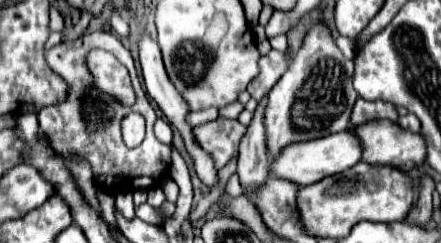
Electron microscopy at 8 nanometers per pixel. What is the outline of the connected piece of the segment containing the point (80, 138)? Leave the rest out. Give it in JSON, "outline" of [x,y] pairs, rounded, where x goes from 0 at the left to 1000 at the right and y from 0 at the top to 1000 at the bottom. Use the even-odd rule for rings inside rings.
{"outline":[[[211,132],[211,140],[193,140],[188,156],[179,156],[170,173],[156,173],[156,181],[138,173],[120,206],[111,206],[102,222],[102,239],[107,239],[111,272],[156,354],[152,403],[143,420],[107,436],[84,469],[93,543],[111,576],[111,601],[125,626],[134,626],[138,642],[166,642],[166,650],[202,667],[215,741],[229,765],[261,774],[261,749],[252,733],[274,733],[274,774],[293,774],[293,782],[297,774],[306,774],[306,782],[311,774],[342,774],[347,757],[356,757],[365,741],[365,724],[388,683],[388,617],[392,617],[392,601],[365,593],[347,551],[347,510],[351,510],[356,477],[351,477],[347,436],[333,412],[329,370],[320,362],[320,346],[311,329],[311,288],[306,288],[297,214],[256,140],[247,140],[247,132]],[[211,198],[229,198],[229,206],[252,214],[274,263],[288,272],[293,305],[302,313],[302,362],[306,362],[306,395],[311,395],[302,436],[279,436],[274,420],[261,420],[261,403],[243,403],[234,387],[220,387],[220,370],[206,354],[211,321],[206,321],[206,305],[197,288],[197,222]],[[297,461],[315,461],[333,494],[329,576],[311,609],[288,609],[279,593],[279,568],[274,568],[274,494]]]}

